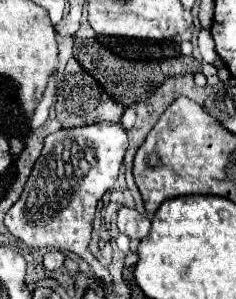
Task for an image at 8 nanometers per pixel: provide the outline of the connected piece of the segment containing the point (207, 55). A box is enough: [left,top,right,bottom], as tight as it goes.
[198,28,216,64]

